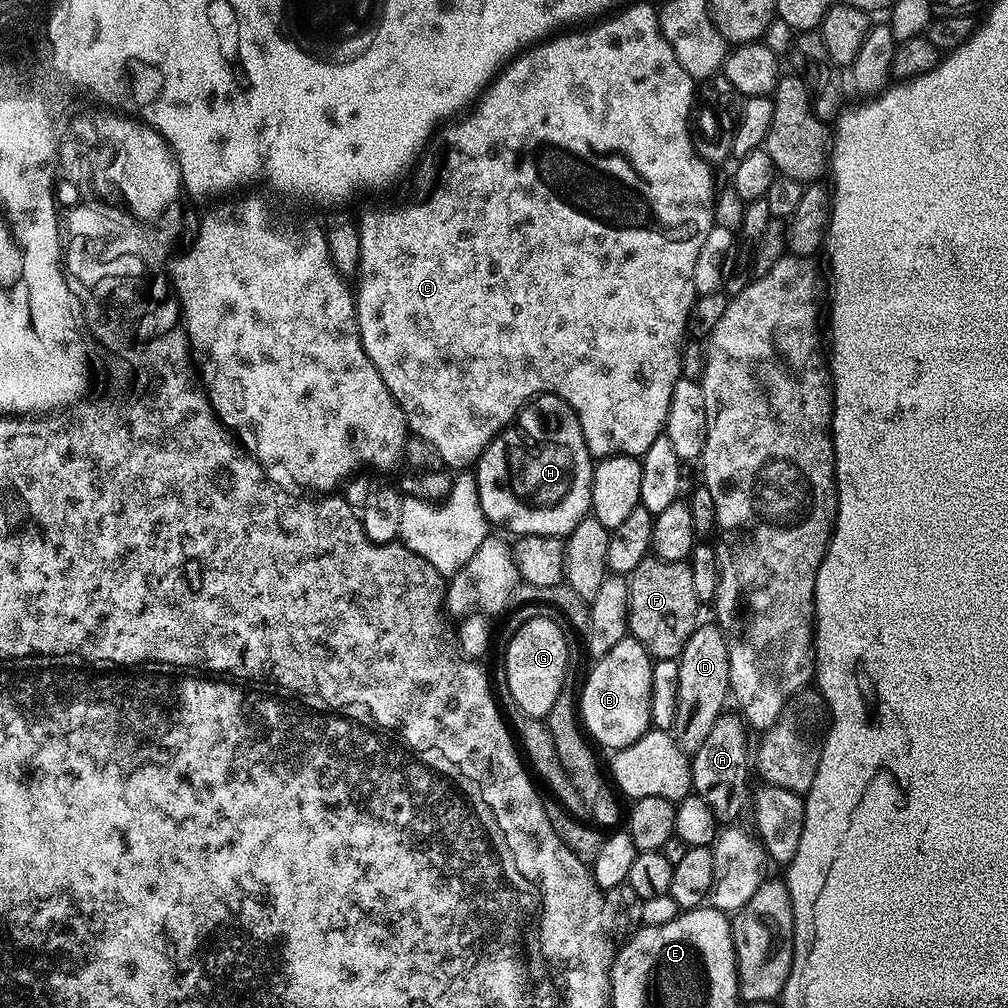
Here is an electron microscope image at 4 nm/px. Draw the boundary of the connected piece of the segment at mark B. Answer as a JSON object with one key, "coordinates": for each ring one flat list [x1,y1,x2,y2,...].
{"coordinates":[[630,634,593,663,595,665,580,688,578,711,587,735,597,745,602,740,636,742,649,730,653,663,645,647]]}

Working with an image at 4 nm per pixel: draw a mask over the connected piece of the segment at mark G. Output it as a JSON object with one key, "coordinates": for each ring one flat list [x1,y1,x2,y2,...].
{"coordinates":[[548,617,530,618,530,622,522,622,522,626,510,638,510,642,503,645,502,663,506,670,506,686,510,686,510,695,514,702,526,710,534,718,544,720,540,712,547,718,550,714,548,704,554,706,552,696,558,698,562,690,563,679,566,675,567,646,566,638,563,637,562,624,560,620,553,620,551,624]]}

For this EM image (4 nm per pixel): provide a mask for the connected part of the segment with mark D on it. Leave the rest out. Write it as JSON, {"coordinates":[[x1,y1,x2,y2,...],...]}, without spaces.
{"coordinates":[[699,623,678,657,678,709,672,734,680,747,688,754,702,746,713,723,725,709,730,692,729,650,718,624]]}

